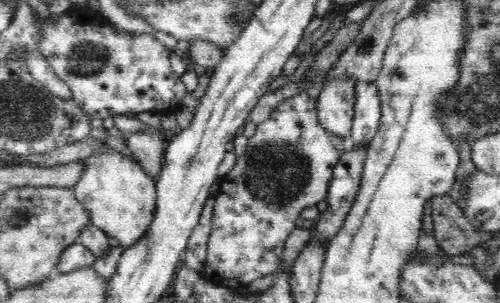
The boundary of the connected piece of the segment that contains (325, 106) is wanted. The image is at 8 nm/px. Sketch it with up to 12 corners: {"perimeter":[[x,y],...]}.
{"perimeter":[[355,77],[322,85],[318,122],[348,139],[354,118]]}

